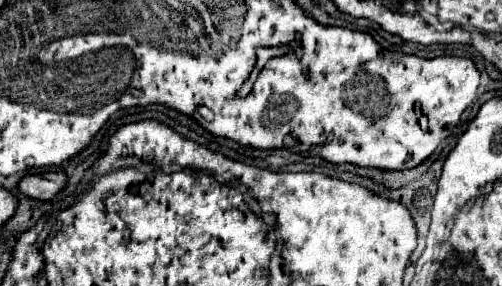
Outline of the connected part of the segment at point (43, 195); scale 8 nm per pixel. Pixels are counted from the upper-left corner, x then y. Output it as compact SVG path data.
M44 172L44 174L30 174L26 178L22 178L22 182L18 184L22 194L28 194L36 200L50 200L54 198L58 192L64 190L68 176L64 172Z

